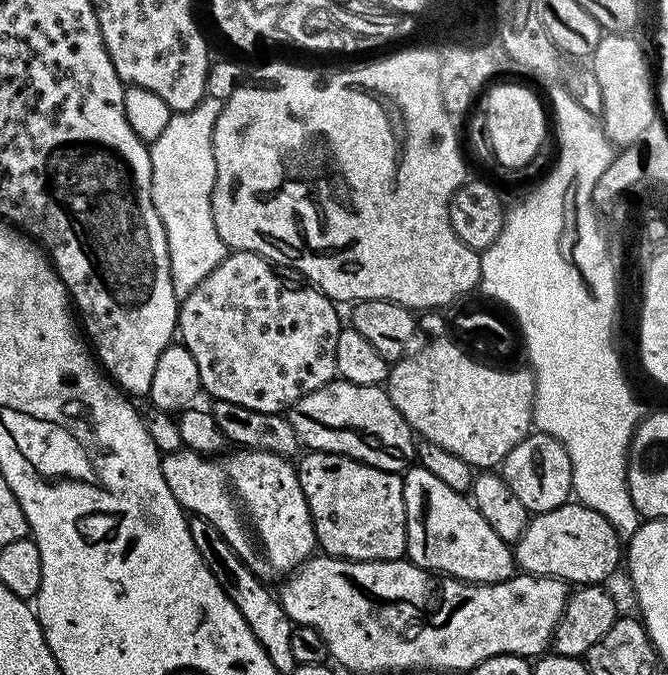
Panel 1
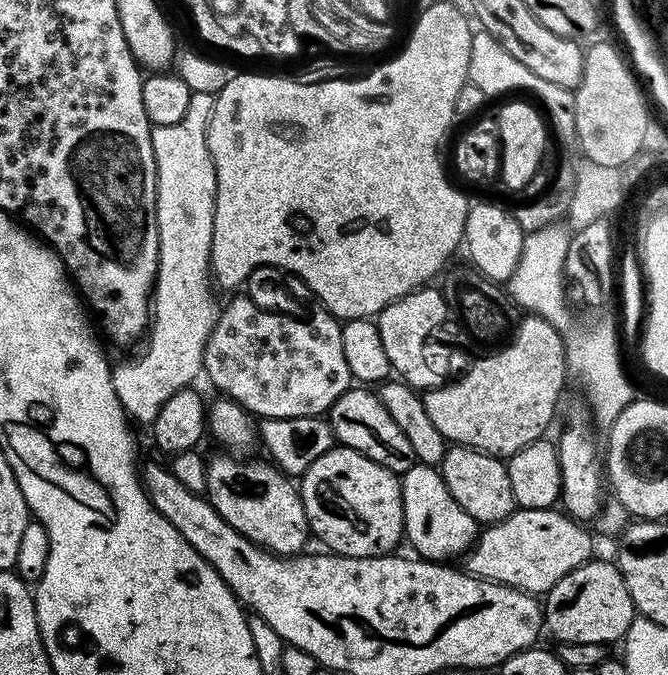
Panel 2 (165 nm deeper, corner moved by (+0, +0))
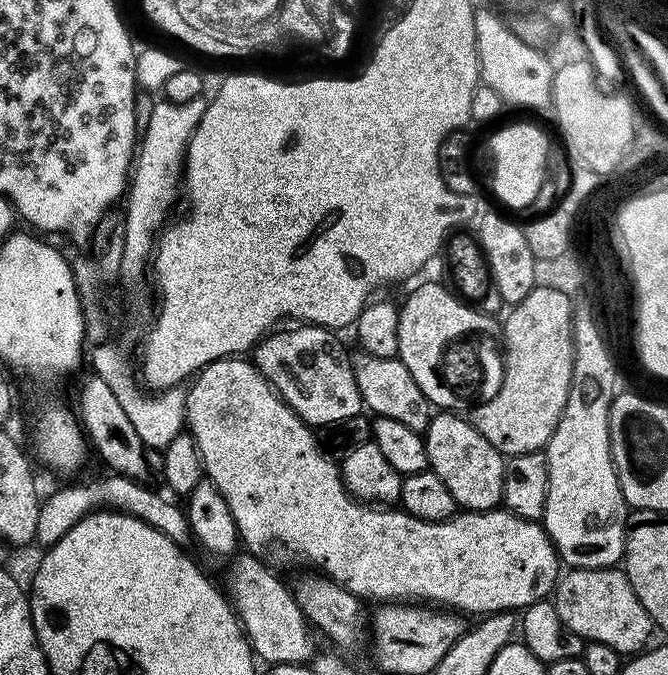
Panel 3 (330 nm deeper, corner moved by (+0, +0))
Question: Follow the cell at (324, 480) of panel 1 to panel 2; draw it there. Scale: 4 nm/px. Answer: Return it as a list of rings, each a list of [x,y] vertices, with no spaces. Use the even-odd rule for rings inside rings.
[[[343,446],[326,450],[298,480],[311,535],[337,556],[370,558],[395,553],[405,539],[400,481],[397,473],[378,466],[358,450]]]

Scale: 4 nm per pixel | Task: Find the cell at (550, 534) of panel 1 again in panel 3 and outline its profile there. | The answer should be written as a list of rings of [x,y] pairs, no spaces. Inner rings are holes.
[[[225,358],[216,360],[213,364],[207,364],[205,368],[200,369],[186,388],[184,419],[187,431],[194,438],[200,451],[200,460],[204,463],[205,477],[212,480],[214,486],[218,486],[222,498],[226,498],[226,506],[230,506],[230,514],[234,514],[236,531],[243,547],[259,558],[266,557],[268,551],[277,552],[280,556],[297,556],[298,559],[313,564],[316,570],[319,570],[334,583],[341,584],[346,591],[353,592],[355,596],[360,597],[361,601],[427,602],[432,606],[443,606],[457,614],[473,612],[476,618],[480,618],[493,612],[512,612],[513,610],[528,608],[534,602],[545,599],[555,589],[556,582],[562,575],[562,561],[559,554],[556,553],[556,547],[552,545],[552,540],[545,532],[543,523],[535,520],[523,520],[507,510],[490,512],[460,510],[449,520],[423,520],[422,518],[414,518],[409,512],[403,511],[399,507],[373,506],[371,503],[361,502],[356,497],[348,495],[348,487],[340,479],[337,461],[335,459],[332,461],[323,452],[325,449],[322,447],[317,433],[305,424],[302,418],[298,418],[298,414],[294,414],[294,410],[290,410],[290,406],[286,406],[284,399],[273,390],[272,385],[268,383],[268,380],[260,373],[251,359]]]

